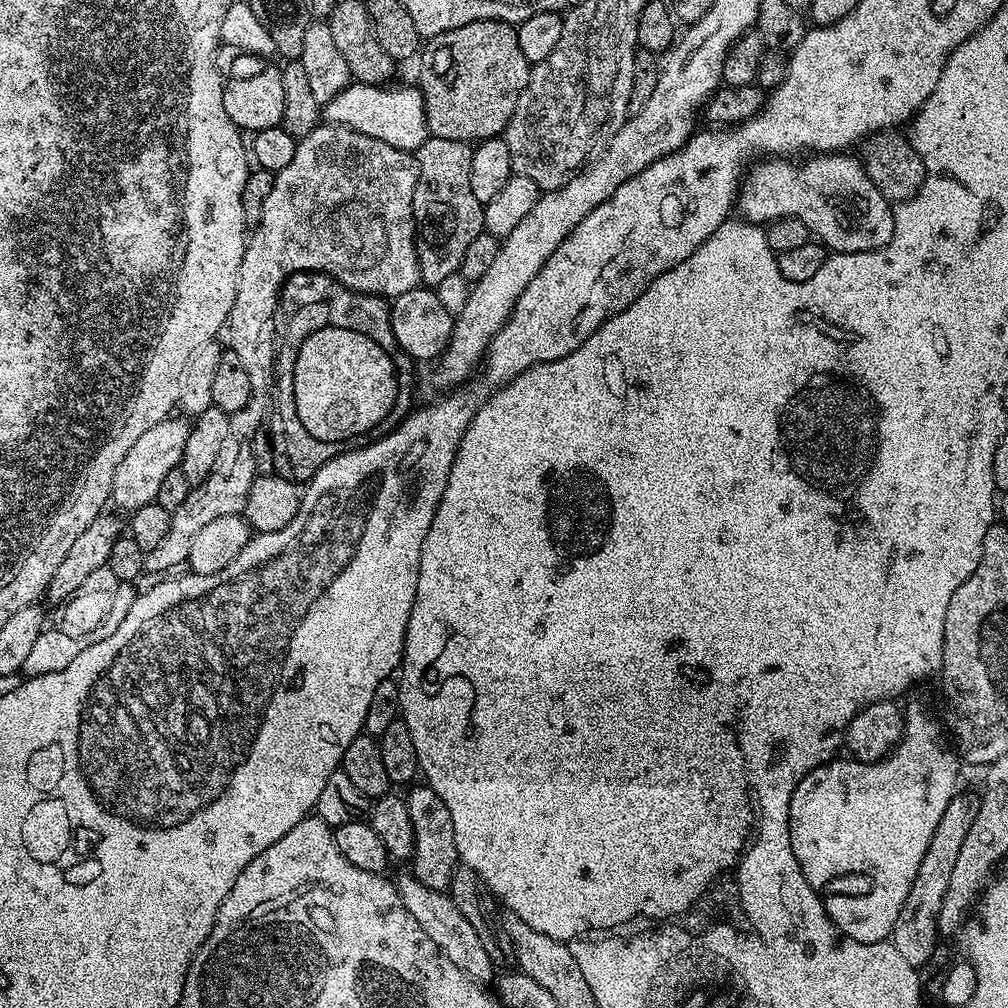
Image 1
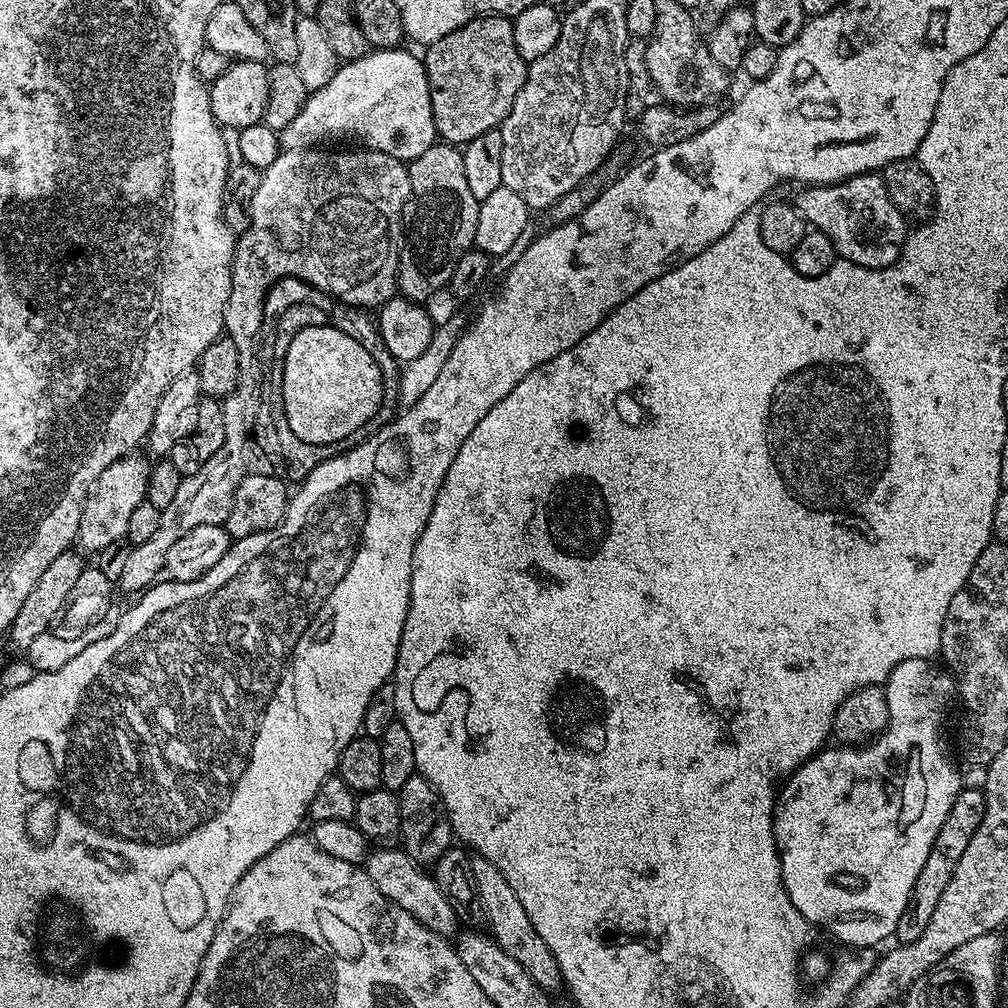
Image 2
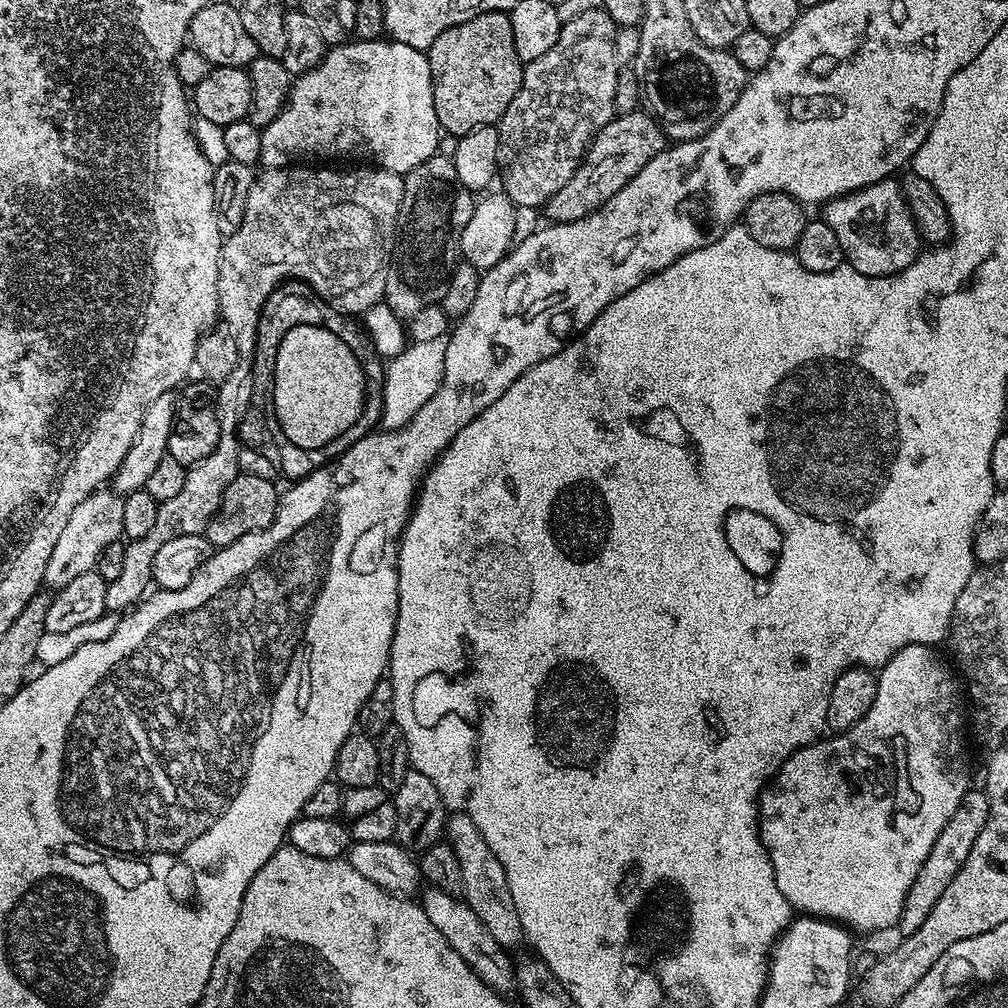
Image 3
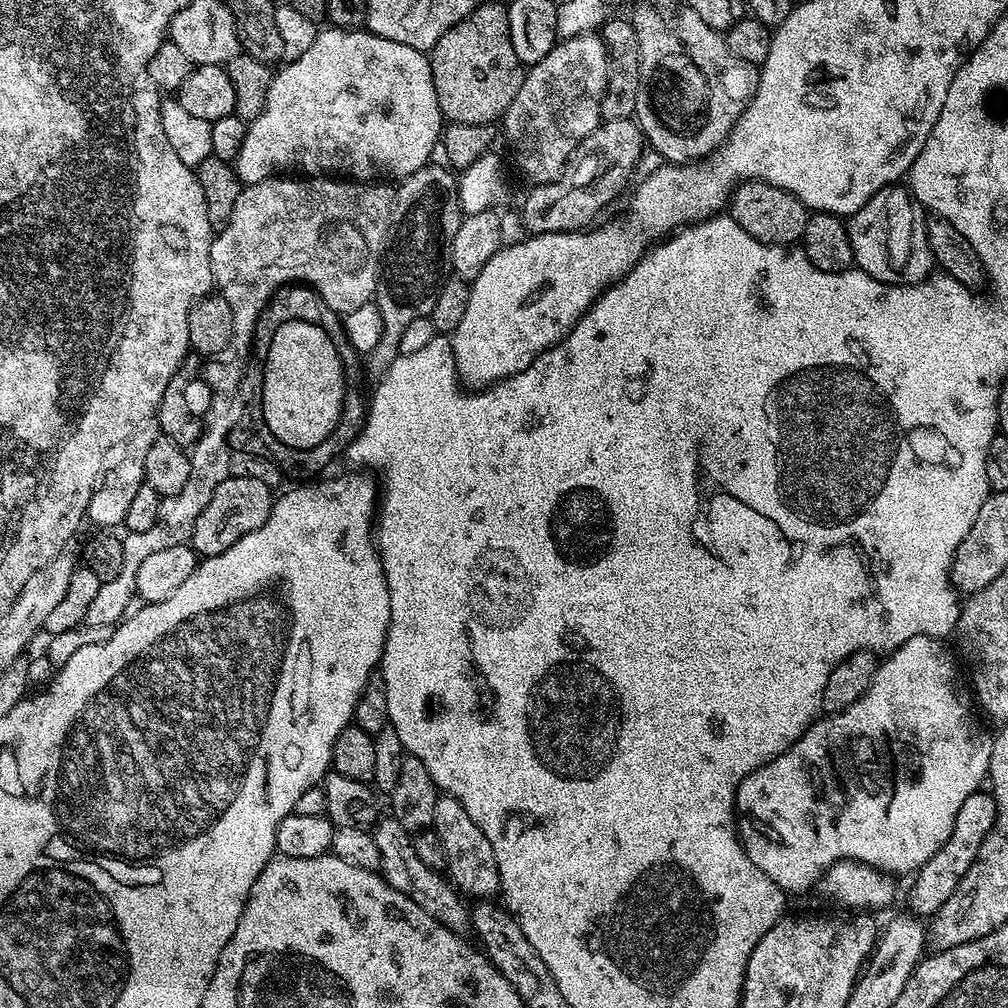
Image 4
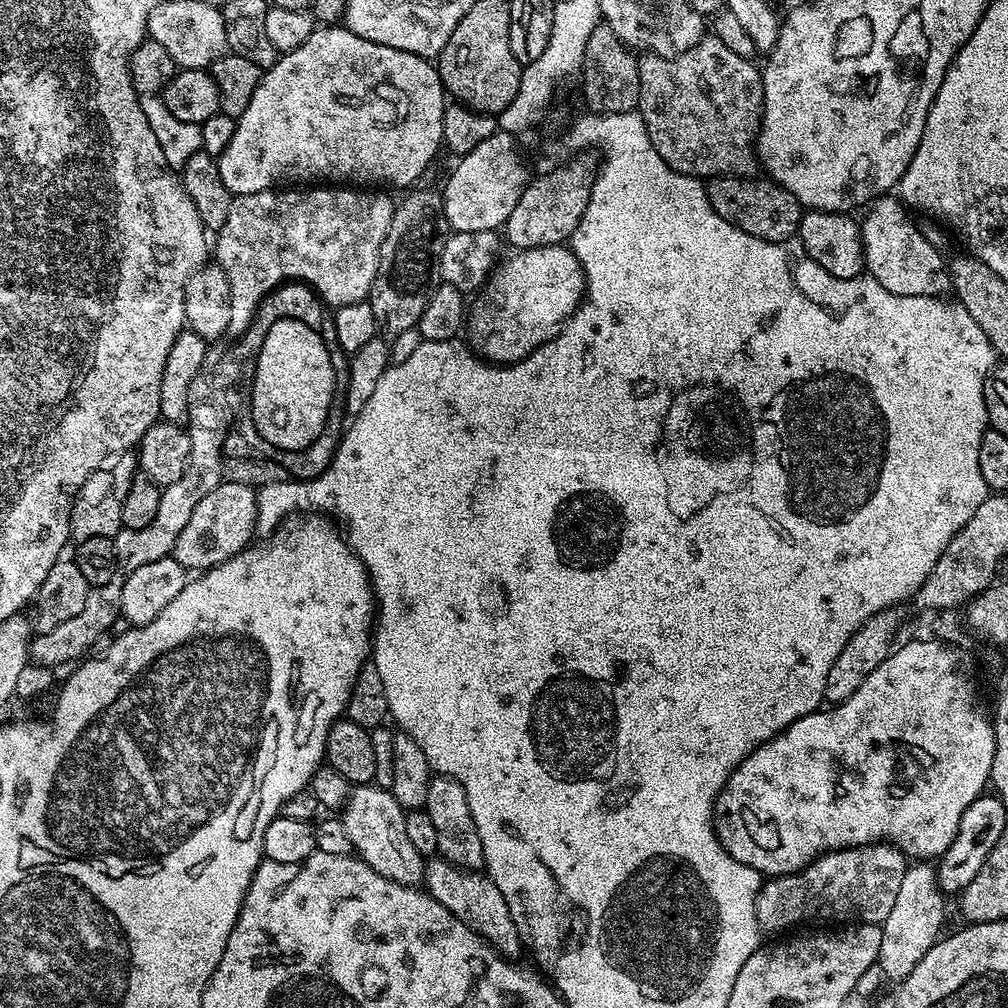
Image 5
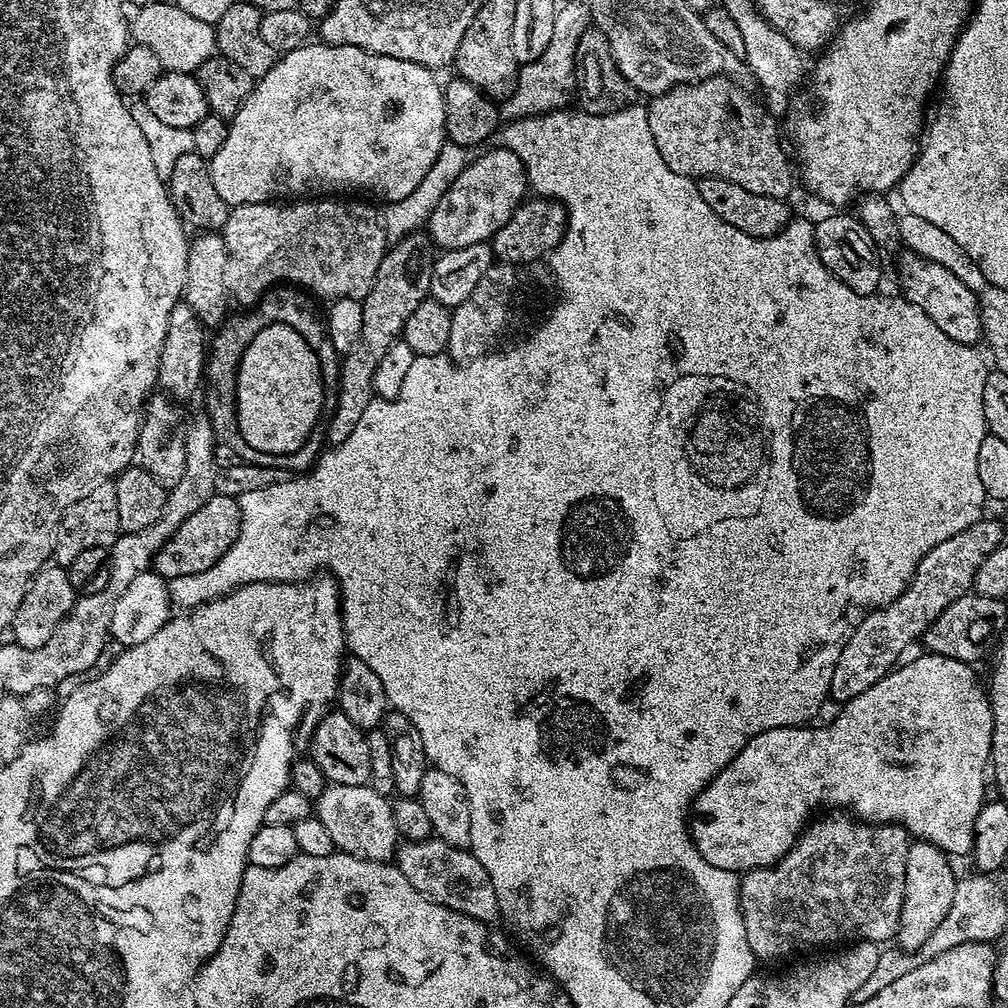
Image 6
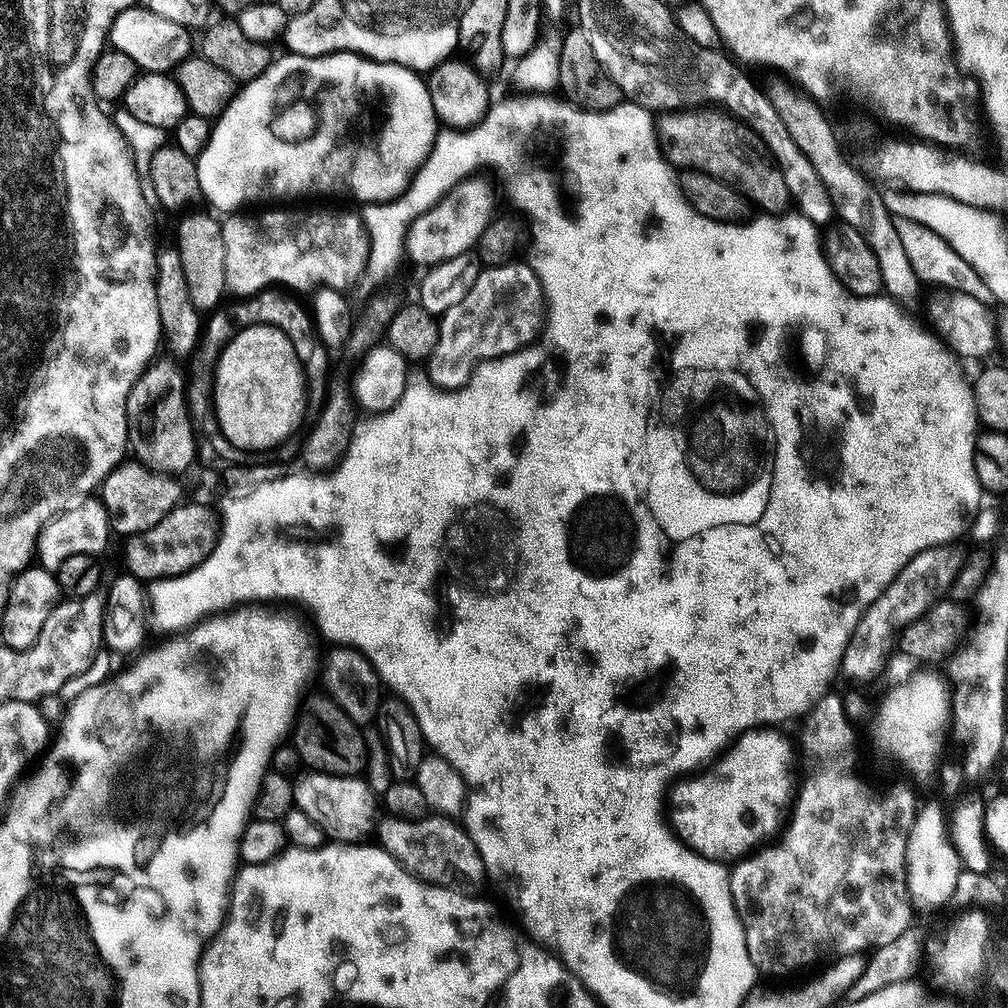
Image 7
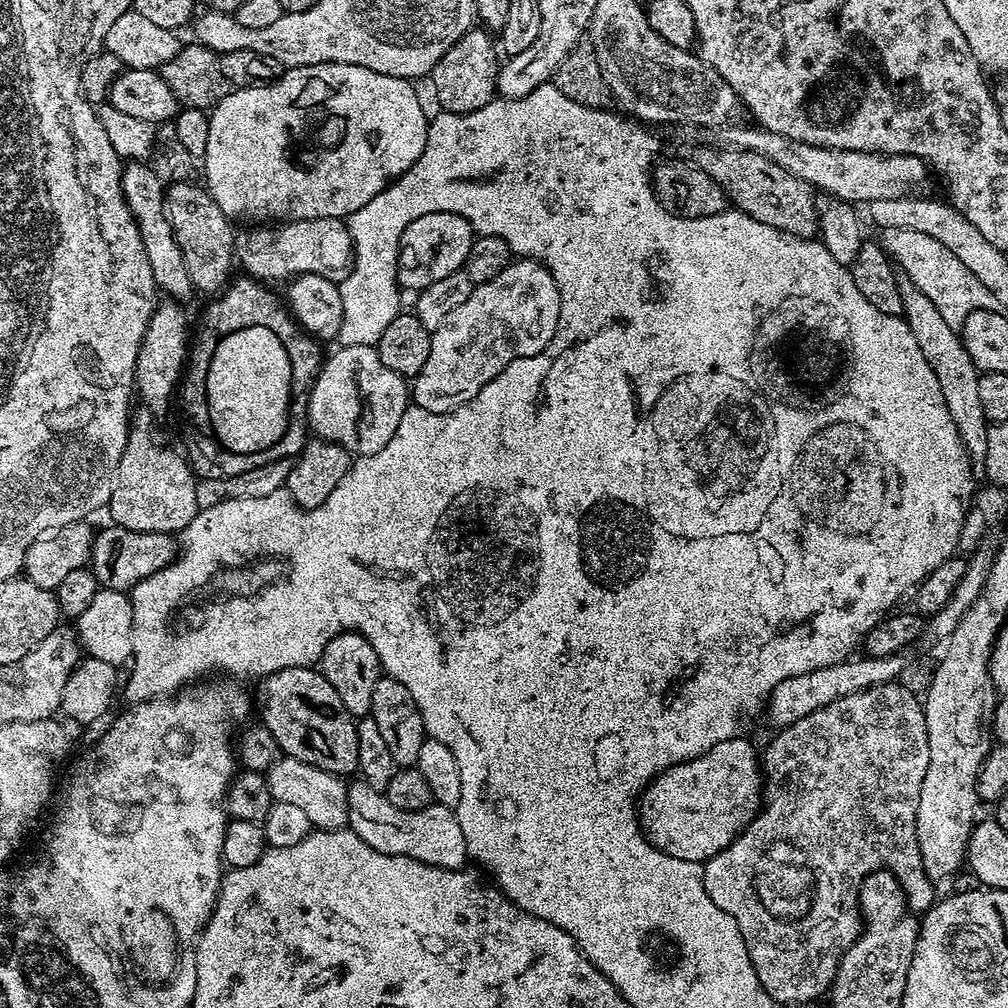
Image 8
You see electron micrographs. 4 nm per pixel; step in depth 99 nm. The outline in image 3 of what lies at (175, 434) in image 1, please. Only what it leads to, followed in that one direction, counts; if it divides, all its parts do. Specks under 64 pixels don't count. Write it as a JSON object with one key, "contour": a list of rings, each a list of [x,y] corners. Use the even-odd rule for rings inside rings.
{"contour":[[[97,490],[91,492],[78,506],[74,506],[74,514],[66,521],[62,534],[58,534],[58,542],[54,545],[54,554],[50,554],[50,562],[46,562],[44,584],[52,590],[65,588],[78,574],[86,574],[95,569],[98,558],[106,546],[117,543],[124,536],[122,530],[122,506],[124,496],[115,490]]]}

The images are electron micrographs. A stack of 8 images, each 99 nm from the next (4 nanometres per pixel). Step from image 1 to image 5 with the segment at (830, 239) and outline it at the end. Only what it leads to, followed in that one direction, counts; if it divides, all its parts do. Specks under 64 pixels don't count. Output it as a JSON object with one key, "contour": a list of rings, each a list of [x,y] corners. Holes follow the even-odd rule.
{"contour":[[[892,198],[877,199],[860,224],[867,275],[895,296],[943,297],[943,292],[952,288],[949,265],[926,237],[919,238],[914,232],[908,221],[909,209],[899,199],[888,199]]]}

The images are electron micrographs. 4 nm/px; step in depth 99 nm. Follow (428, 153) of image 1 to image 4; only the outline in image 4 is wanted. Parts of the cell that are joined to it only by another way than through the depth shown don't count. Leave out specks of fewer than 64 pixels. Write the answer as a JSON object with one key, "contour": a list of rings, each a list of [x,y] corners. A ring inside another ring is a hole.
{"contour":[[[429,162],[414,174],[403,177],[399,181],[400,189],[397,187],[394,192],[392,214],[398,219],[390,236],[392,249],[382,260],[374,297],[382,314],[384,340],[367,352],[363,361],[363,371],[372,382],[379,381],[400,355],[406,326],[410,326],[414,318],[431,317],[434,302],[438,302],[438,294],[450,272],[448,249],[452,246],[454,234],[458,234],[462,219],[460,186],[457,173],[451,167],[436,163]]]}

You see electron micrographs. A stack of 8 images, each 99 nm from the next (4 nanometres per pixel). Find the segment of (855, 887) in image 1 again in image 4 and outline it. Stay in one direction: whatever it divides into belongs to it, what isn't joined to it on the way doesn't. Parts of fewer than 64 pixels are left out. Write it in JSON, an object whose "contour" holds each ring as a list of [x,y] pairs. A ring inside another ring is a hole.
{"contour":[[[915,636],[915,637],[914,637],[914,638],[910,638],[910,639],[909,639],[909,640],[908,640],[908,641],[907,641],[907,642],[905,642],[905,644],[903,644],[903,645],[902,645],[902,647],[901,647],[901,648],[897,648],[897,649],[896,649],[896,651],[895,651],[895,652],[893,652],[893,653],[891,653],[891,655],[889,655],[889,656],[888,656],[888,657],[887,657],[887,659],[885,659],[885,660],[888,660],[888,661],[886,661],[886,662],[885,662],[885,664],[884,664],[884,661],[883,661],[883,663],[881,663],[881,664],[880,664],[880,665],[879,665],[879,667],[877,667],[877,669],[876,669],[876,673],[875,673],[875,674],[874,674],[874,678],[873,678],[873,679],[872,679],[872,681],[871,681],[871,682],[870,682],[870,686],[869,686],[869,687],[868,687],[868,688],[867,688],[867,689],[866,689],[866,690],[865,690],[865,692],[864,692],[864,693],[863,693],[863,694],[862,694],[862,698],[858,698],[858,702],[854,702],[854,703],[853,703],[853,704],[851,704],[851,706],[849,706],[849,708],[847,708],[847,709],[846,709],[846,710],[842,710],[842,711],[841,711],[841,712],[833,712],[833,713],[831,713],[831,714],[828,714],[828,715],[825,715],[825,716],[824,716],[824,717],[823,717],[823,718],[817,718],[817,720],[815,720],[815,721],[814,721],[814,722],[813,722],[813,723],[812,723],[812,724],[811,724],[811,726],[809,726],[809,728],[807,728],[807,730],[805,730],[805,731],[804,731],[804,733],[803,733],[803,734],[801,734],[801,735],[800,735],[800,736],[799,736],[799,738],[797,738],[797,739],[796,739],[796,741],[795,741],[795,742],[793,742],[793,743],[792,743],[792,745],[791,745],[791,746],[789,746],[789,748],[788,748],[788,749],[787,749],[787,750],[785,750],[785,752],[783,752],[783,753],[782,753],[782,754],[778,754],[778,755],[777,755],[777,756],[775,756],[775,758],[773,758],[773,760],[771,760],[771,761],[770,761],[770,762],[766,762],[766,763],[765,763],[765,764],[763,764],[763,765],[762,765],[762,766],[761,766],[761,767],[760,767],[760,768],[759,768],[759,769],[758,769],[758,770],[754,770],[754,771],[753,771],[753,772],[751,772],[751,773],[750,773],[750,774],[746,774],[746,778],[742,778],[742,782],[741,782],[741,783],[740,783],[740,785],[738,785],[738,787],[736,787],[736,826],[735,826],[735,829],[736,829],[736,831],[737,831],[737,833],[738,833],[738,835],[739,835],[739,838],[740,838],[740,844],[741,844],[741,846],[742,846],[742,847],[744,847],[744,849],[745,849],[745,850],[746,850],[746,854],[747,854],[747,855],[748,855],[748,857],[749,857],[749,858],[750,858],[750,862],[754,862],[754,866],[758,866],[758,870],[762,870],[762,874],[766,874],[766,878],[770,878],[770,882],[774,882],[774,883],[775,883],[775,884],[777,884],[777,885],[778,885],[778,887],[779,887],[779,888],[780,888],[780,891],[781,891],[781,892],[783,892],[783,893],[785,893],[785,894],[791,894],[791,892],[804,892],[804,891],[806,891],[806,890],[807,890],[807,888],[808,888],[808,887],[810,887],[810,886],[811,886],[811,884],[812,884],[812,887],[813,887],[813,885],[815,885],[815,884],[816,884],[816,883],[817,883],[817,881],[819,881],[819,879],[820,879],[820,877],[821,877],[821,876],[823,876],[823,875],[824,875],[824,871],[826,871],[826,870],[827,870],[827,869],[828,869],[828,868],[829,868],[829,867],[830,867],[830,866],[834,866],[834,865],[835,865],[835,864],[836,864],[836,863],[838,863],[838,861],[840,861],[840,860],[856,860],[856,861],[857,861],[857,862],[858,862],[858,863],[859,863],[859,864],[869,864],[869,865],[870,865],[870,867],[871,867],[871,868],[878,868],[878,869],[880,869],[880,871],[882,871],[882,872],[886,872],[886,873],[889,873],[889,874],[897,874],[897,873],[896,873],[896,872],[908,872],[908,874],[912,874],[912,873],[915,873],[915,871],[916,871],[916,869],[917,869],[917,868],[921,868],[921,867],[922,867],[922,866],[923,866],[923,864],[925,864],[925,863],[926,863],[926,862],[930,862],[930,858],[934,858],[934,854],[938,854],[938,850],[939,850],[939,849],[940,849],[940,847],[942,847],[942,845],[944,845],[944,843],[945,843],[945,842],[946,842],[946,838],[950,838],[950,830],[954,830],[954,818],[958,818],[958,809],[959,809],[959,808],[960,808],[960,807],[961,807],[961,806],[962,806],[962,802],[966,802],[966,798],[970,798],[970,794],[974,794],[974,793],[975,793],[975,792],[978,792],[978,791],[981,791],[981,788],[982,788],[982,785],[983,785],[983,784],[980,784],[980,783],[982,783],[982,782],[983,782],[983,783],[985,783],[985,780],[986,780],[986,777],[987,777],[987,775],[988,775],[988,767],[989,767],[989,766],[990,766],[990,754],[991,754],[991,753],[992,753],[992,741],[993,741],[993,739],[994,739],[994,736],[993,736],[993,733],[992,733],[992,732],[991,732],[991,731],[990,731],[990,732],[989,732],[989,733],[988,733],[988,732],[983,732],[983,730],[982,730],[982,729],[980,729],[980,724],[979,724],[979,722],[978,722],[978,721],[976,721],[976,716],[977,716],[977,717],[978,717],[978,712],[977,712],[977,709],[976,709],[976,708],[975,708],[975,707],[974,707],[974,696],[973,696],[973,693],[972,693],[972,692],[971,692],[971,691],[970,691],[970,688],[969,688],[969,685],[968,685],[968,684],[967,684],[967,683],[966,683],[966,680],[965,680],[965,677],[964,677],[964,676],[963,676],[963,675],[962,675],[962,672],[961,672],[961,676],[962,676],[962,677],[960,677],[960,672],[959,672],[959,670],[958,670],[958,669],[956,669],[956,664],[957,664],[957,661],[956,661],[956,660],[955,660],[955,659],[954,659],[954,656],[953,656],[953,660],[954,660],[954,661],[952,661],[952,656],[951,656],[951,654],[950,654],[950,653],[948,653],[948,652],[947,652],[947,650],[946,650],[946,649],[944,649],[944,648],[943,648],[943,646],[942,646],[942,645],[940,645],[940,644],[943,644],[943,643],[941,643],[941,641],[940,641],[940,640],[939,640],[939,639],[937,639],[937,637],[935,637],[935,636]]]}

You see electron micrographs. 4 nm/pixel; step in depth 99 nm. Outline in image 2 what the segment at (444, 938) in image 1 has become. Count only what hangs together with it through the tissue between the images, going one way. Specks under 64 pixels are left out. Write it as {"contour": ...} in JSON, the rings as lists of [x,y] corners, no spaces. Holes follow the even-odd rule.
{"contour":[[[380,846],[377,848],[380,848],[377,852],[376,849],[369,851],[362,864],[370,882],[374,882],[376,889],[387,900],[394,902],[402,910],[406,910],[406,914],[410,914],[418,922],[422,922],[422,926],[434,930],[439,936],[451,937],[457,931],[458,913],[456,907],[446,898],[446,894],[442,894],[442,890],[436,885],[435,879],[429,873],[427,876],[424,873],[427,871],[412,861],[399,847]]]}

